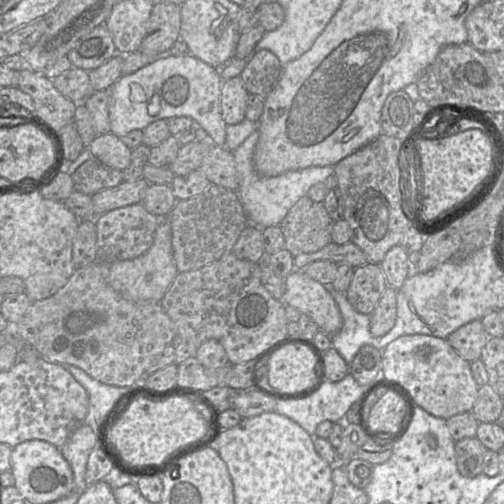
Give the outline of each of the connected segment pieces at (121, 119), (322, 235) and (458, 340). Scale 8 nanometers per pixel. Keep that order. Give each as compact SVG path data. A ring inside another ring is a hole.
M190 53L180 56L165 55L156 61L140 68L129 75L122 75L109 90L109 120L110 133L122 138L133 130L143 130L149 124L161 120L180 116L190 117L195 121L198 128L203 128L209 135L209 139L219 145L225 146L227 123L221 113L222 78L218 69L203 62ZM155 100L160 102L160 111L151 116L148 106Z
M303 196L280 224L285 238L284 248L294 257L314 253L332 242L334 223L323 202Z
M473 320L450 334L447 340L462 358L472 362L480 359L489 338L482 321Z

